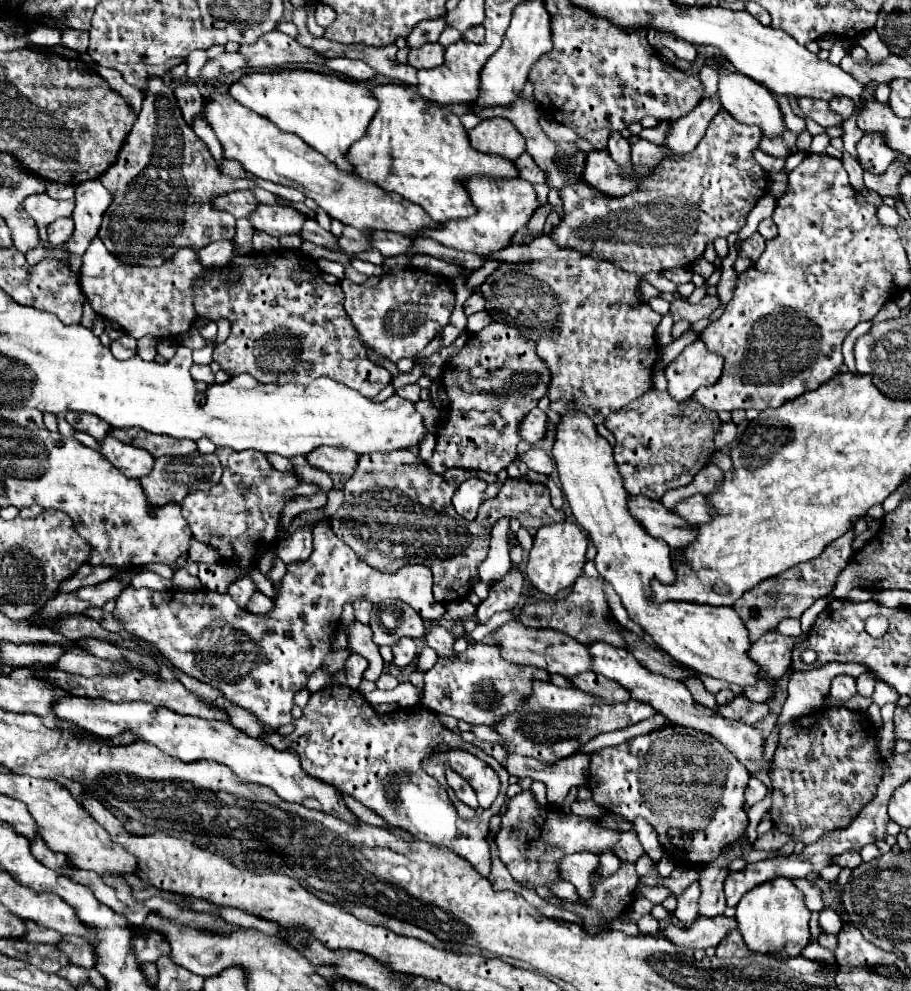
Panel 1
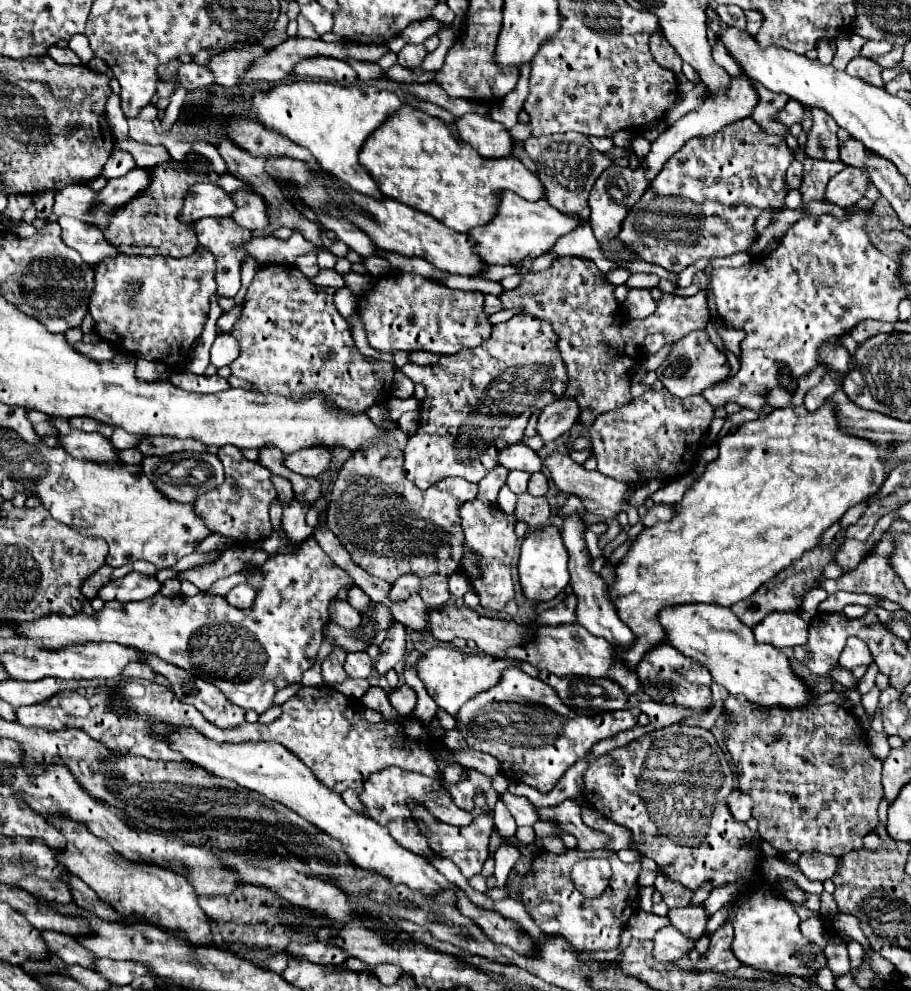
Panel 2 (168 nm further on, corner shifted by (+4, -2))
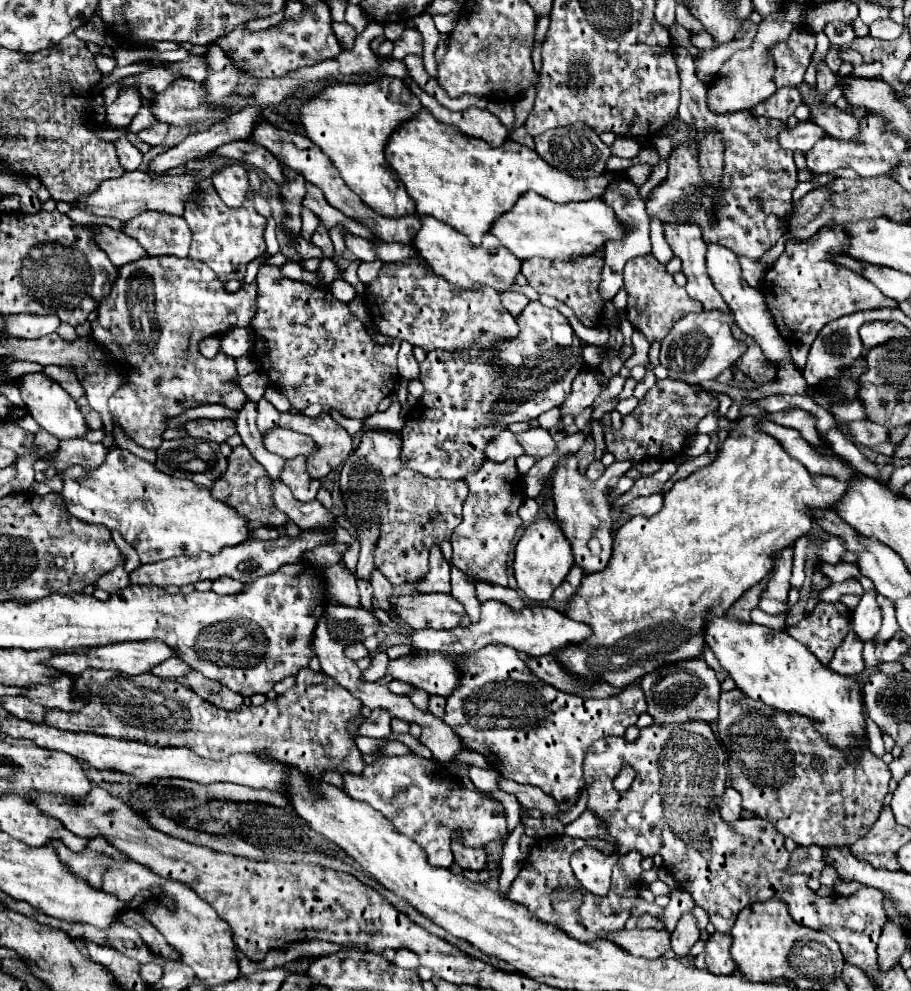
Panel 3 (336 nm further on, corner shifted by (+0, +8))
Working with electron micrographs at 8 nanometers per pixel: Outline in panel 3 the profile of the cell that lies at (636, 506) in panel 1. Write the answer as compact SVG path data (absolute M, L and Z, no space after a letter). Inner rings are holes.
M531 428L527 432L517 434L515 438L519 440L525 454L529 454L529 456L545 458L555 450L555 442L553 442L551 434L545 428Z

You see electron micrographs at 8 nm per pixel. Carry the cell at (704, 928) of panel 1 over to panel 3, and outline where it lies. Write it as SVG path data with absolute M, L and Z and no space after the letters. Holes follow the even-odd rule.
M619 930L619 932L611 932L611 936L607 936L607 940L611 940L613 944L619 944L619 948L623 948L625 952L629 952L631 956L643 956L649 960L661 958L669 948L671 948L671 934L667 930Z

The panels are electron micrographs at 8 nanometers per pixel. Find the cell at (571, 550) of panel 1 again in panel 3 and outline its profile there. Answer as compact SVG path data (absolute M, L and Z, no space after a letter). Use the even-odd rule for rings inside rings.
M549 518L535 520L529 524L521 536L521 540L515 546L515 560L513 560L513 572L517 580L517 588L533 602L543 604L553 596L553 590L565 580L565 576L571 570L571 564L575 564L571 556L571 544L563 536L563 530L559 524L555 524Z

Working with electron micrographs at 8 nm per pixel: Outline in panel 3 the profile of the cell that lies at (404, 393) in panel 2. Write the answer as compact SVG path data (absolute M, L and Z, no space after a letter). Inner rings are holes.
M403 342L401 350L399 350L399 374L405 380L419 378L419 362L413 356L413 346L407 342Z

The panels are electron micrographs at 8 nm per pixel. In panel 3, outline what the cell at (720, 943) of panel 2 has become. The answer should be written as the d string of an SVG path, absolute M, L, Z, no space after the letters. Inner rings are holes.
M715 932L709 936L705 950L695 958L695 966L697 968L707 968L715 974L733 974L735 972L735 964L731 960L729 954L731 948L731 936L729 934L721 934Z

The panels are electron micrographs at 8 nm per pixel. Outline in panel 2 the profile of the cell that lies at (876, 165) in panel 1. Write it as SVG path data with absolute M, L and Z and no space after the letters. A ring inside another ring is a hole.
M845 166L837 176L829 180L825 198L845 208L861 200L867 192L867 186L869 186L867 170L857 168L857 166Z

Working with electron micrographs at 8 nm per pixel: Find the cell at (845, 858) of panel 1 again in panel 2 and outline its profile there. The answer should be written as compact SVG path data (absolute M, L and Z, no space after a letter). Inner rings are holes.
M807 852L801 854L799 858L799 870L809 878L809 880L829 880L833 878L837 866L839 866L839 858L831 856L831 854L819 854L819 852Z

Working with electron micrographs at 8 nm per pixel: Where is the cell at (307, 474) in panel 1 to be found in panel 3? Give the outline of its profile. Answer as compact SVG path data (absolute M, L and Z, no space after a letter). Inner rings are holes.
M265 398L259 400L259 406L257 406L257 428L259 428L259 432L267 432L267 430L275 428L279 422L279 416L281 414L273 408L271 402L267 402Z

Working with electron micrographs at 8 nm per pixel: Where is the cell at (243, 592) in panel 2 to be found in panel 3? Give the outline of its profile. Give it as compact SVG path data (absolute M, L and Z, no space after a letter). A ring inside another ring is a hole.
M223 576L223 580L215 580L213 588L215 594L239 594L243 590L243 584L239 580L227 580L227 576Z

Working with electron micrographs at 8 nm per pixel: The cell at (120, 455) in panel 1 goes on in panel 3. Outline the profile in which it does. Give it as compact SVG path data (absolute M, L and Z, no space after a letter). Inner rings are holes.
M23 374L17 382L19 382L19 388L21 388L21 398L25 402L27 412L33 416L33 420L43 430L57 436L59 440L81 438L85 432L89 432L89 428L83 420L83 414L75 406L75 400L55 380L51 380L47 374Z

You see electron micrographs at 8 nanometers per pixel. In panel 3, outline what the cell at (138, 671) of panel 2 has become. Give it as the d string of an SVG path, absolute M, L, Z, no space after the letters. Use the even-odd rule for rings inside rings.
M171 658L171 660L167 660L167 662L163 662L163 664L159 664L159 666L155 666L153 670L151 670L151 674L153 676L159 676L159 678L185 678L187 676L187 672L191 672L191 666L187 666L183 660L179 660L179 658Z

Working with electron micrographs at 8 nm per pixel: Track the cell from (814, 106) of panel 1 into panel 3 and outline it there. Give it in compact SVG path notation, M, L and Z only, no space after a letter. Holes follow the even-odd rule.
M779 88L773 96L769 96L763 104L757 104L751 114L763 116L769 120L787 122L787 118L795 112L795 108L801 104L801 94L795 92L795 88Z

